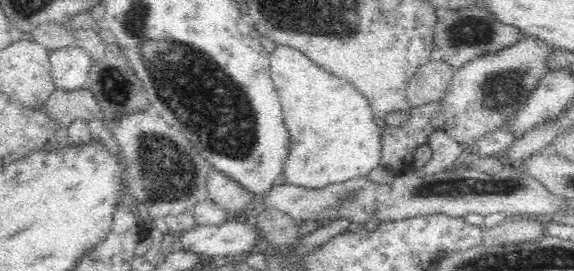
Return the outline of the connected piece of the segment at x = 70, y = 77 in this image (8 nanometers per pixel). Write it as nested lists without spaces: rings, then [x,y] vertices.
[[[79,46],[49,50],[52,77],[56,87],[68,91],[84,88],[90,66],[90,54]]]

